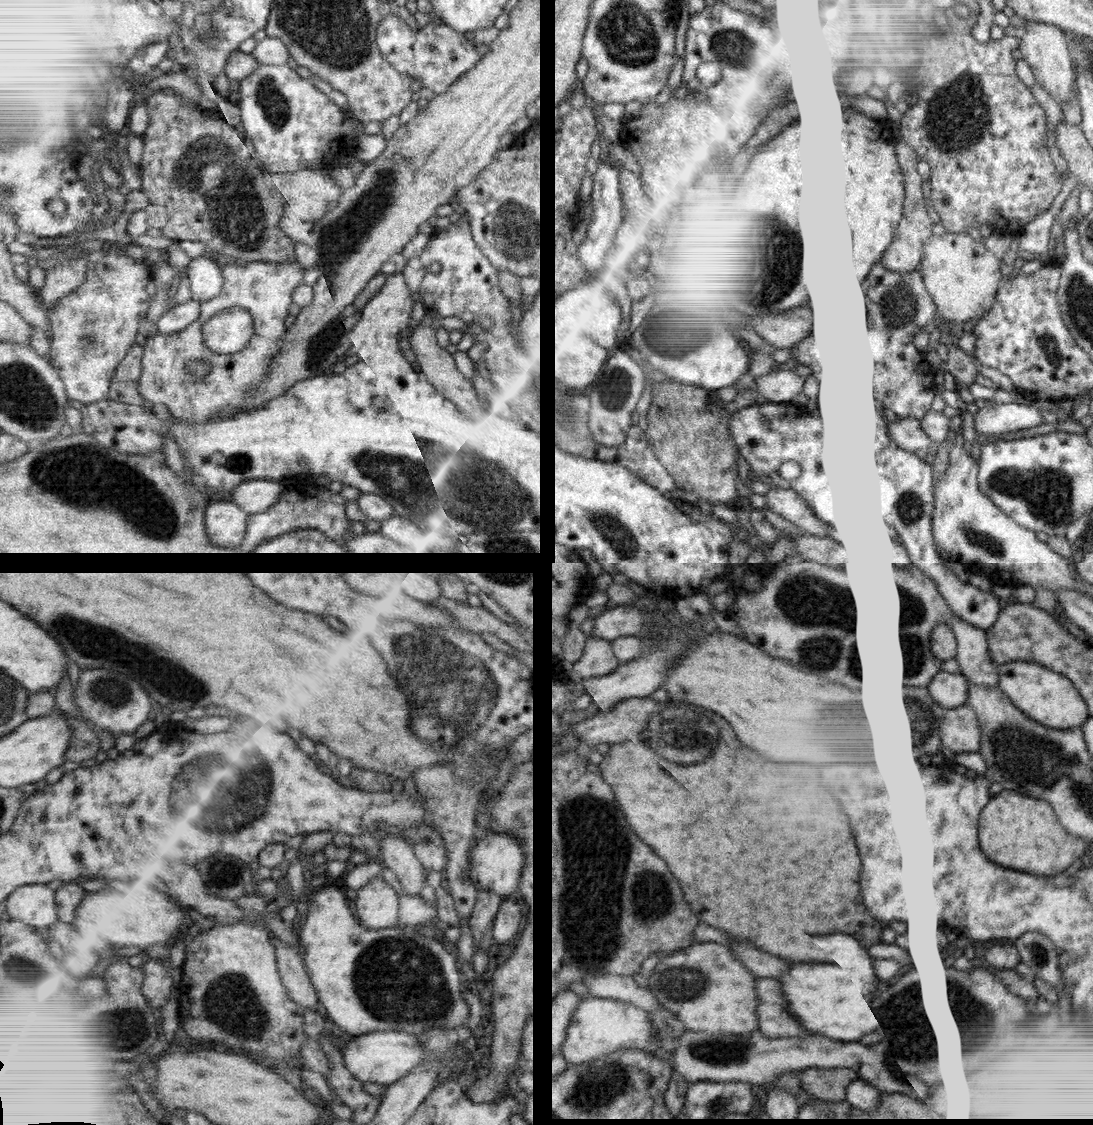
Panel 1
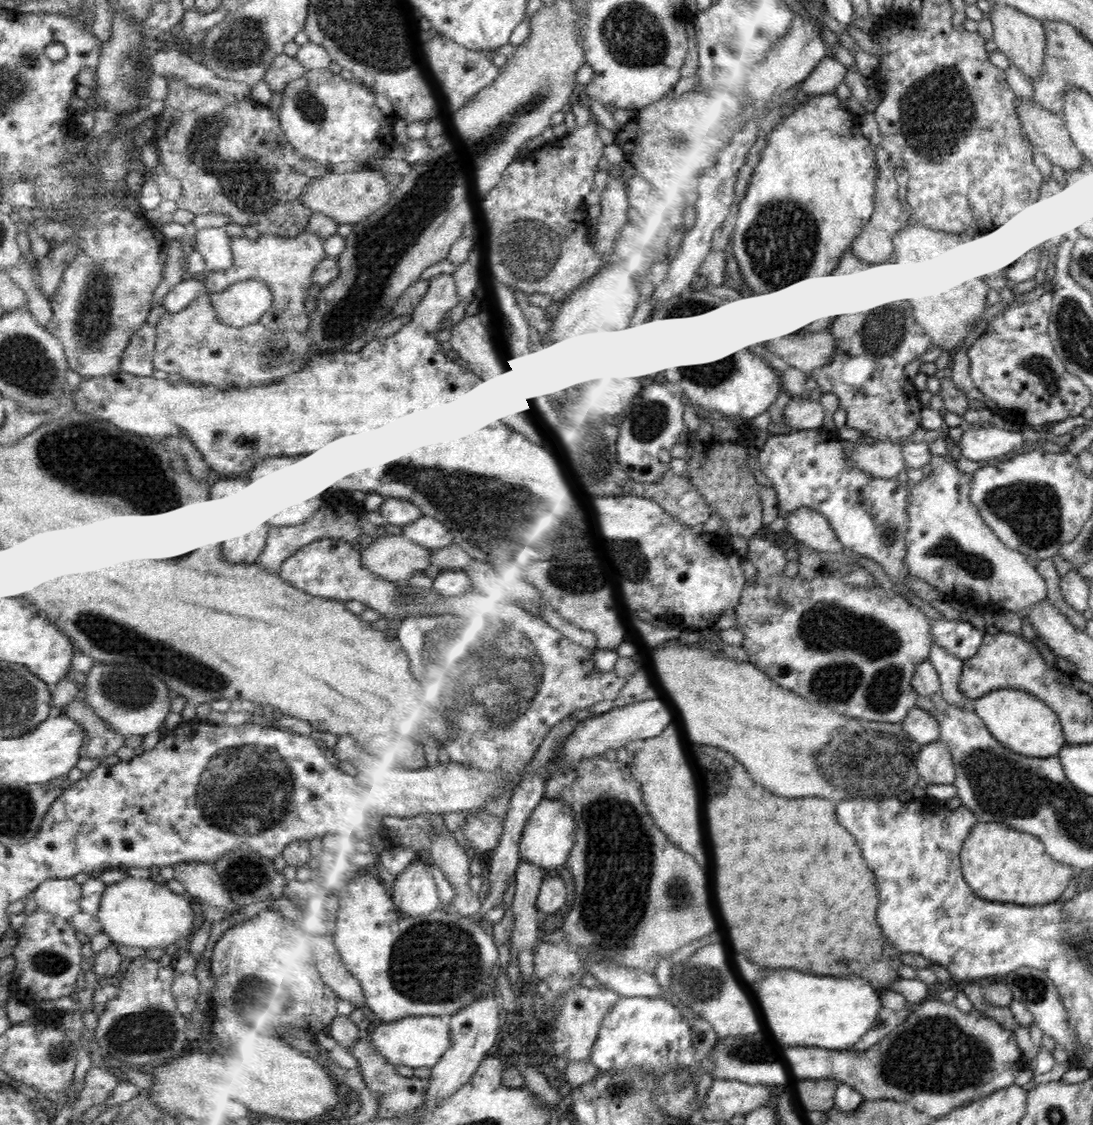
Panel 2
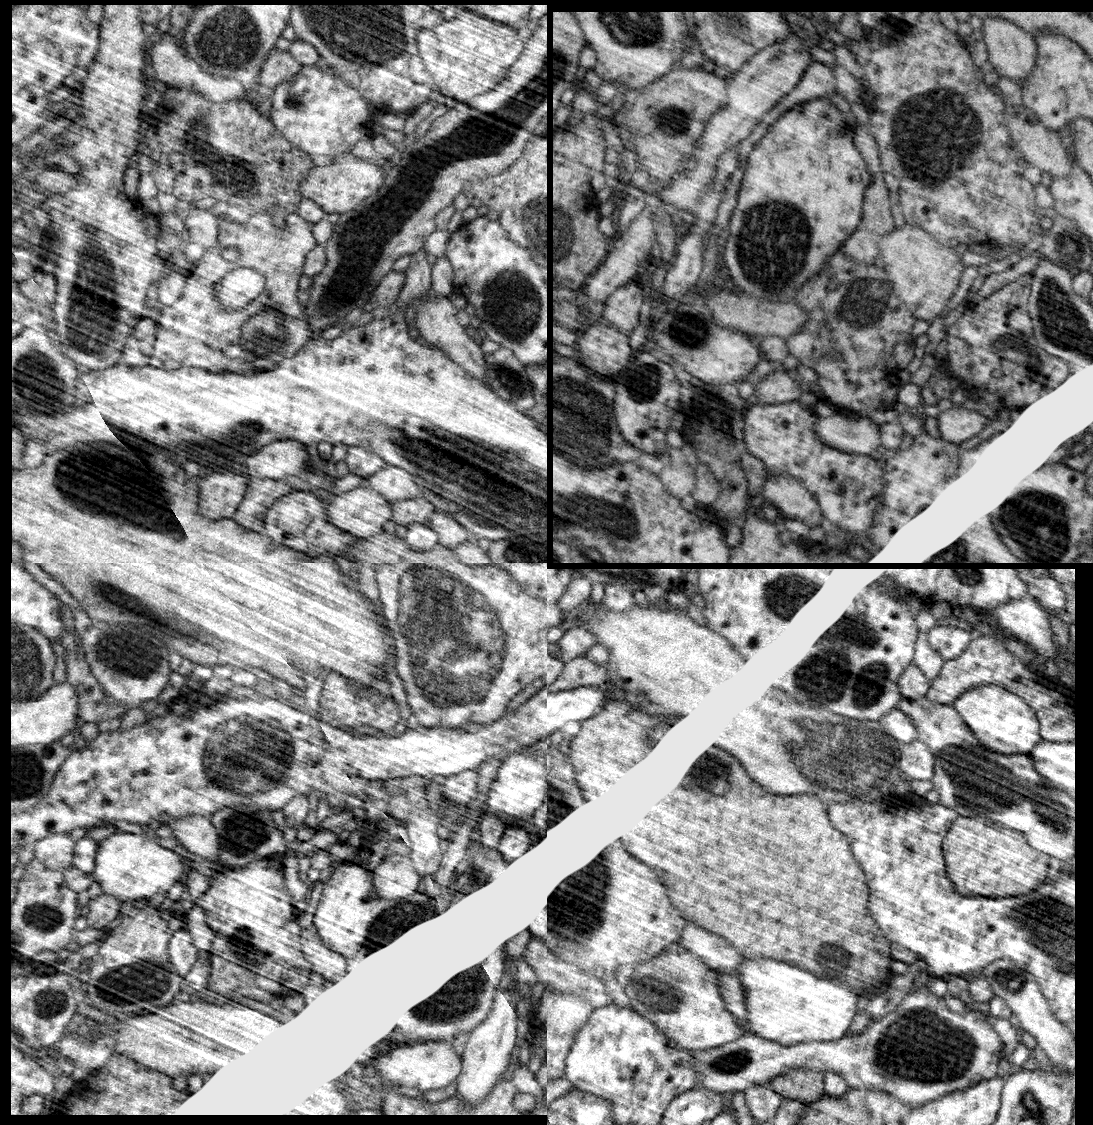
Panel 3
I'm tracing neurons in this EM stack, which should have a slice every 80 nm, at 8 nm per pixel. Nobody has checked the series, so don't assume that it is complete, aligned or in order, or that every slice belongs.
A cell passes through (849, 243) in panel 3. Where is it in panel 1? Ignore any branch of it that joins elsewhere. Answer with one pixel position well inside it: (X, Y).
(914, 231)

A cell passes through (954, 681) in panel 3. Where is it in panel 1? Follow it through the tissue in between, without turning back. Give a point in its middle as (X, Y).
(1026, 632)

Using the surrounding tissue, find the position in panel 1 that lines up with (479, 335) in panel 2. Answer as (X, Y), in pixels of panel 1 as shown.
(428, 335)

